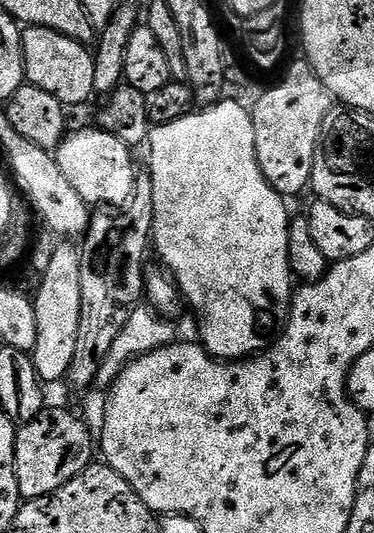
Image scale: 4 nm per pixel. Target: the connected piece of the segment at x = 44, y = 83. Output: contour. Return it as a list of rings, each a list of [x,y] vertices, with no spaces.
[[[49,27],[23,28],[24,60],[26,61],[26,79],[46,93],[54,93],[58,101],[69,108],[84,103],[94,95],[94,55],[85,44],[74,41]]]

